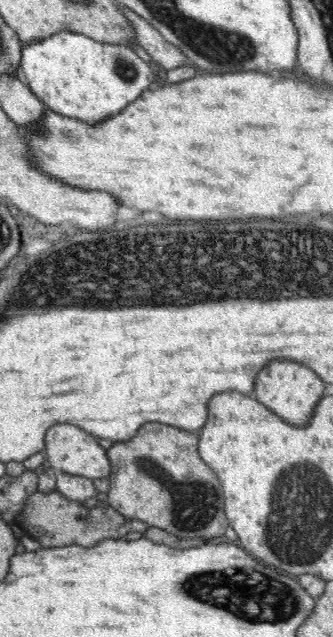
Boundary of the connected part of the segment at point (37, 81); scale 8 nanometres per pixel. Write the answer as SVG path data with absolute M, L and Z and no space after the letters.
M58 32L24 48L22 74L32 92L54 112L98 126L120 114L142 92L156 88L158 70L150 68L138 54L122 44L104 44L76 32Z

